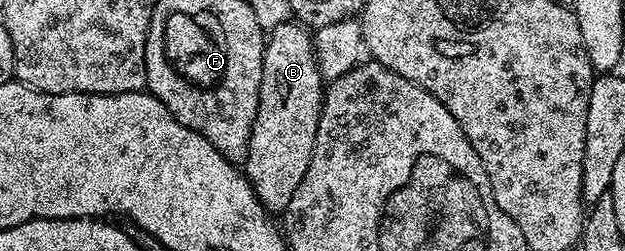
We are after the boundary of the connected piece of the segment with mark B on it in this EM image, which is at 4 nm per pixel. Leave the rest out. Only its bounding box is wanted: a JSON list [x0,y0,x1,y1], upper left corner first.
[244,21,324,213]

